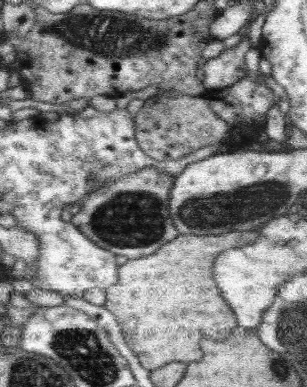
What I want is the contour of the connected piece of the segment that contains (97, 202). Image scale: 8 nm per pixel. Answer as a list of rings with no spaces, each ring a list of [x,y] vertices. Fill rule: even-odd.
[[[145,167],[107,185],[99,185],[85,197],[81,209],[69,223],[93,244],[114,255],[133,260],[153,254],[179,235],[169,215],[169,192],[175,178],[177,175],[159,171],[155,167]]]

